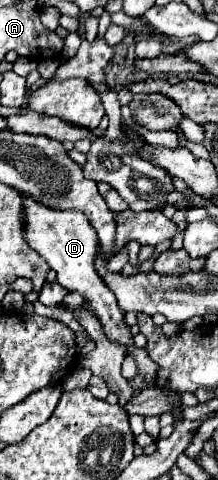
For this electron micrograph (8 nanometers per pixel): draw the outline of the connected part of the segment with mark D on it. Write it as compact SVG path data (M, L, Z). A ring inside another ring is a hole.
M31 197L23 199L23 211L27 213L27 243L49 263L49 267L57 273L57 283L63 285L67 291L77 291L83 295L83 299L93 307L93 313L103 325L103 331L109 341L117 345L127 347L127 355L135 359L137 363L137 375L129 379L129 385L133 391L143 391L143 389L159 389L167 391L165 387L159 387L159 365L151 361L147 349L135 347L131 327L125 323L125 313L119 311L117 299L111 293L111 289L105 285L101 275L97 273L95 261L101 255L99 249L99 239L95 229L91 229L91 223L83 213L79 211L57 211L57 209L47 209L45 205L35 203Z

